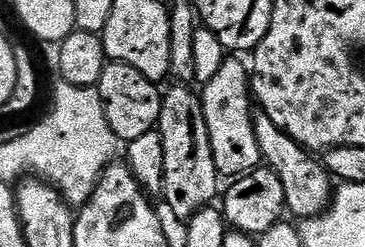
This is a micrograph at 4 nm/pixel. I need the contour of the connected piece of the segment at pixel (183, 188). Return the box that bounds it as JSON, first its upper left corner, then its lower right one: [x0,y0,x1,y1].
[157,82,218,222]

